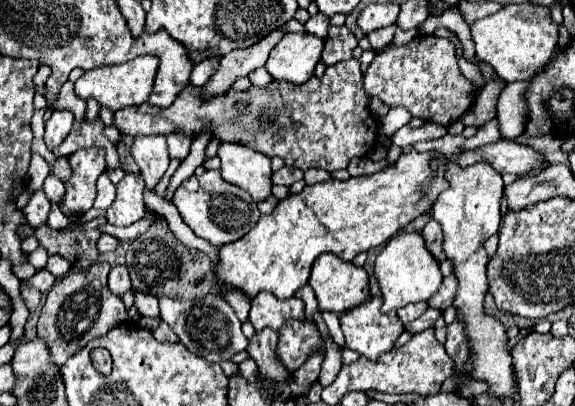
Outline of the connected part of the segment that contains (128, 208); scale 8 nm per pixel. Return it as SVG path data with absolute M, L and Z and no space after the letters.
M126 174L116 184L116 200L106 210L106 218L114 226L130 226L146 214L146 204L142 198L144 180L136 174Z

